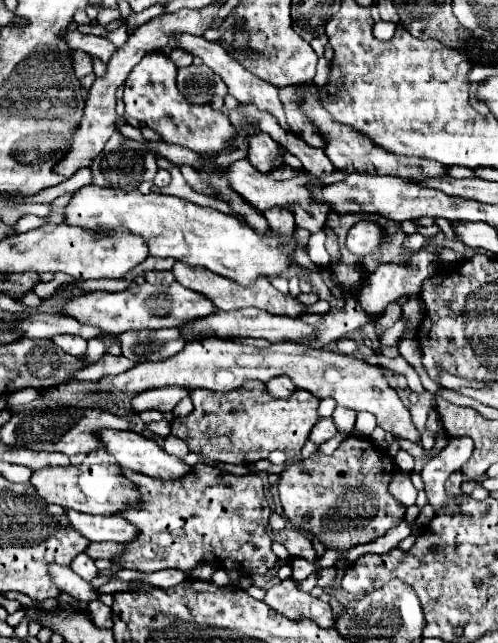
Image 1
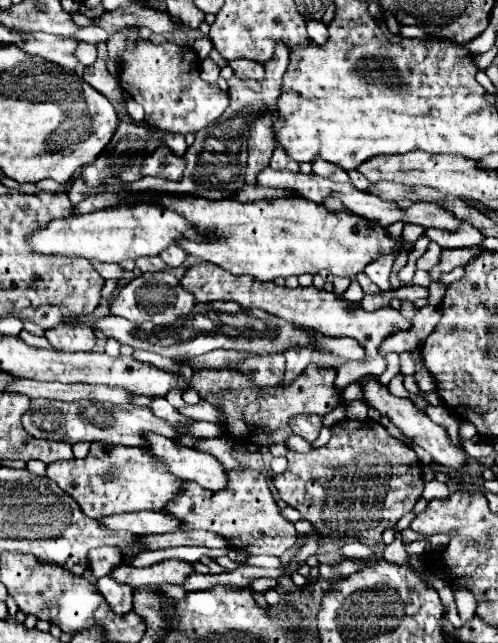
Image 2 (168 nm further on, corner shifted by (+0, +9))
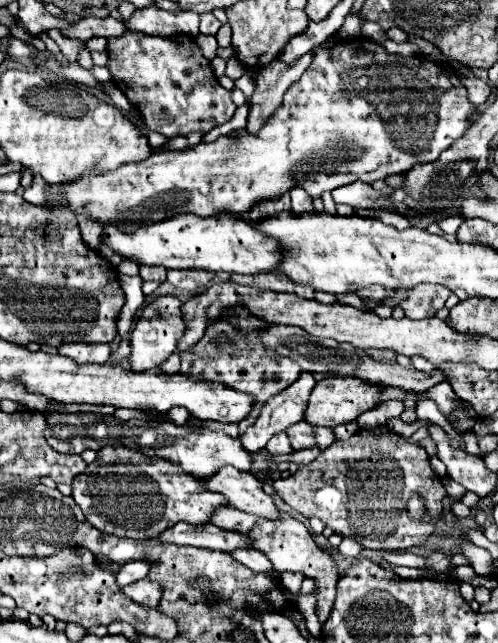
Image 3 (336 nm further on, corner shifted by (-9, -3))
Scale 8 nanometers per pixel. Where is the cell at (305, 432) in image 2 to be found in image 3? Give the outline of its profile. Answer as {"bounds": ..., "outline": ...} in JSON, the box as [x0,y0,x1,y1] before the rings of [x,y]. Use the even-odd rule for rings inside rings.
{"bounds":[287,422,315,450],"outline":[[[297,422],[293,426],[287,428],[287,436],[291,442],[293,450],[303,450],[303,448],[311,448],[315,446],[315,438],[313,438],[313,426],[307,422]]]}

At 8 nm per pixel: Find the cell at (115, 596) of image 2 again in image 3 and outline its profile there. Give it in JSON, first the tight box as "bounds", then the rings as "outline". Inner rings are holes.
{"bounds":[123,578,163,608],"outline":[[[143,578],[143,580],[135,582],[135,584],[123,586],[123,592],[125,592],[131,600],[135,600],[137,604],[143,604],[143,606],[147,606],[147,608],[157,608],[157,604],[159,604],[159,600],[161,600],[161,596],[163,596],[163,590],[159,588],[159,584],[147,580],[147,578]]]}

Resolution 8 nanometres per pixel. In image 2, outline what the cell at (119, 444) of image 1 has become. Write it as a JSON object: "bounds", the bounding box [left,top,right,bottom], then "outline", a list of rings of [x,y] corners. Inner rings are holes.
{"bounds":[146,434,226,490],"outline":[[[146,434],[146,450],[162,460],[166,468],[178,476],[180,480],[192,480],[208,490],[222,490],[226,488],[226,472],[222,464],[204,452],[196,452],[194,448],[180,446],[170,438],[158,434]]]}

